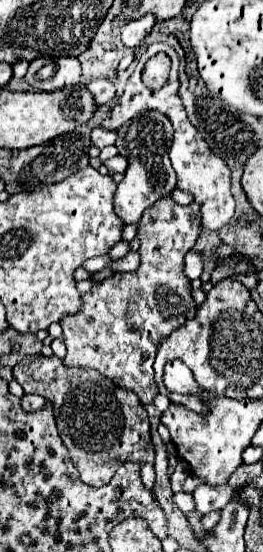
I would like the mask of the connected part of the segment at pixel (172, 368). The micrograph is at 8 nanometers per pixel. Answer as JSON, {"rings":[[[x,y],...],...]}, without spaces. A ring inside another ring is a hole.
{"rings":[[[170,361],[164,371],[164,383],[170,391],[184,391],[184,393],[200,393],[200,387],[194,381],[192,371],[182,361]]]}

